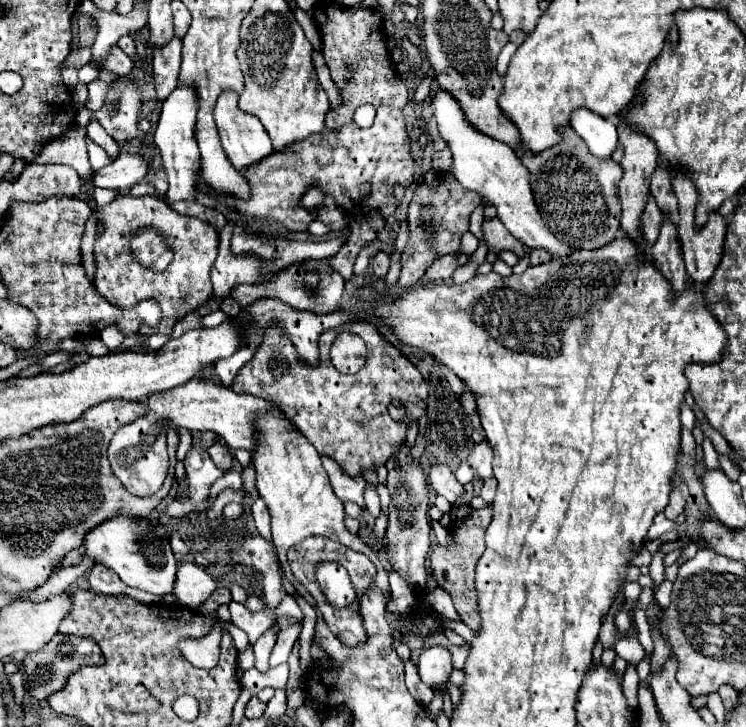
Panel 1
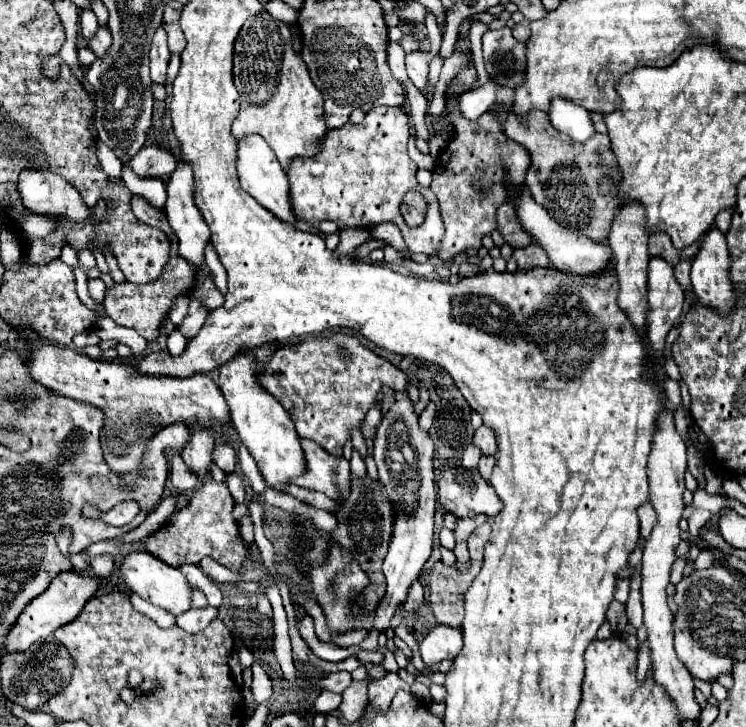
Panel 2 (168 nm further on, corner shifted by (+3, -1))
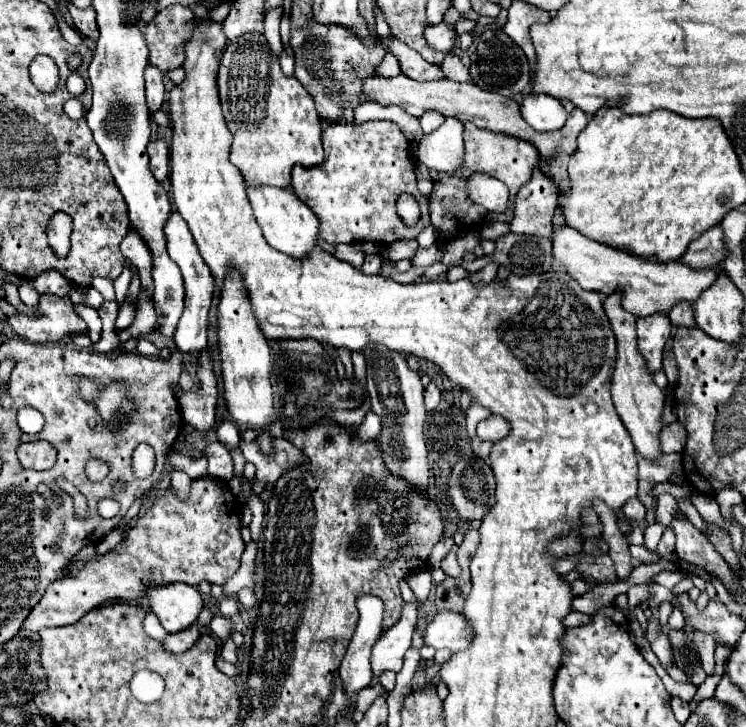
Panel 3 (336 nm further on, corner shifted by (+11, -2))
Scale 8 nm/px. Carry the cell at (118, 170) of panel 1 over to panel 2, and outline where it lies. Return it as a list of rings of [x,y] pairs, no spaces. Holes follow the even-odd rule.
[[[158,146],[142,148],[134,158],[128,162],[130,170],[134,170],[138,176],[168,176],[176,168],[174,156],[170,150],[162,150]]]

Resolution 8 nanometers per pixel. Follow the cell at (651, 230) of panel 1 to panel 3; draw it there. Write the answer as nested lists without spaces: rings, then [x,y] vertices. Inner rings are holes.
[[[720,225],[708,229],[700,239],[692,241],[684,257],[680,259],[682,263],[690,267],[714,267],[720,265],[726,259],[726,241],[724,241],[724,231]]]

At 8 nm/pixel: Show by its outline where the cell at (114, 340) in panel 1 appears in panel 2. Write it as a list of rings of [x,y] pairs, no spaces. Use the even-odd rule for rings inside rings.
[[[92,278],[92,280],[88,280],[88,292],[90,292],[90,298],[92,298],[98,306],[102,306],[104,290],[106,290],[106,284],[104,284],[100,278]]]

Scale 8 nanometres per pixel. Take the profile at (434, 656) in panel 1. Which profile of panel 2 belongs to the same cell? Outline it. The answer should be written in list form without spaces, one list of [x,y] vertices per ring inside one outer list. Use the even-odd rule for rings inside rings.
[[[436,624],[420,642],[422,660],[430,664],[440,664],[444,658],[454,658],[462,648],[462,630],[446,624]]]

